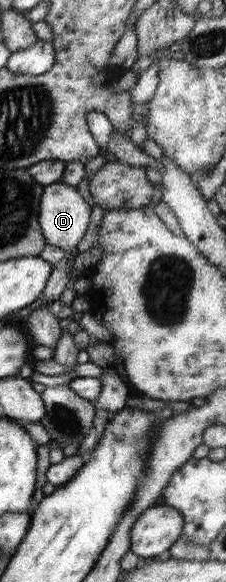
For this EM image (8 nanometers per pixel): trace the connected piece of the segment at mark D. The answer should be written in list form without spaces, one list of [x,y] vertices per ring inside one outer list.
[[[57,182],[44,186],[40,197],[40,211],[38,221],[45,241],[53,247],[63,249],[67,259],[73,263],[77,251],[77,244],[89,229],[90,215],[92,208],[89,203],[79,194],[76,187],[67,183]]]

